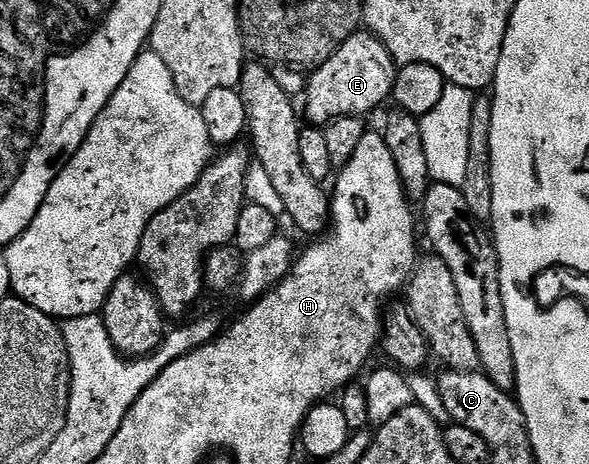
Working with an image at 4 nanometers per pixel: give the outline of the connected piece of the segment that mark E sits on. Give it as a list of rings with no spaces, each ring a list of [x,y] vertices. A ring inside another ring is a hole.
[[[359,31],[354,33],[319,69],[309,74],[304,90],[306,97],[305,120],[311,125],[326,126],[338,117],[367,115],[377,105],[382,105],[391,96],[394,80],[397,79],[399,66],[394,56],[384,47],[375,33]]]

